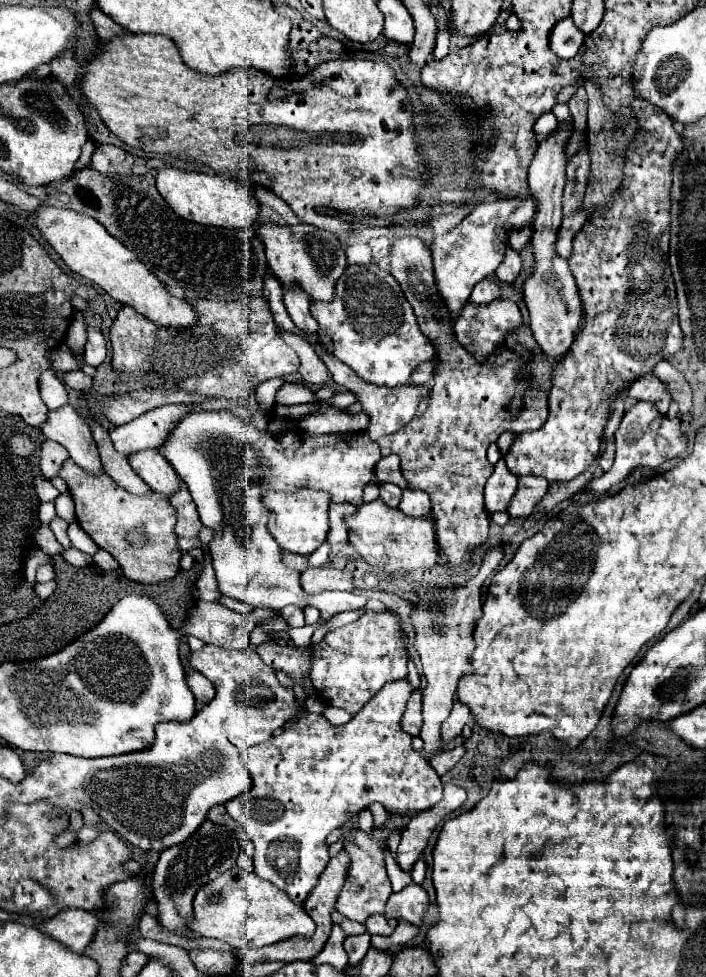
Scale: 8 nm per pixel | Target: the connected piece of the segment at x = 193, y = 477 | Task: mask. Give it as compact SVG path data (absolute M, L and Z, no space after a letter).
M220 410L220 412L192 412L192 414L186 414L180 424L172 430L172 434L168 436L168 440L160 446L160 454L172 464L172 468L176 470L176 474L186 482L190 494L192 494L192 500L198 508L198 514L200 514L200 520L204 526L208 528L214 528L216 534L214 538L210 540L210 554L212 554L212 566L214 566L214 572L216 572L216 582L218 582L218 592L220 596L228 596L228 598L234 598L234 600L240 600L240 602L246 602L250 604L252 608L258 608L258 606L268 606L268 608L284 608L288 604L292 606L298 606L298 608L306 608L306 606L314 606L322 612L322 620L328 620L332 614L336 612L344 612L344 610L362 610L368 602L368 598L364 594L352 594L352 592L324 592L324 594L306 594L300 586L300 572L292 572L290 568L284 568L282 560L280 560L280 552L282 548L276 544L276 540L270 536L270 532L266 530L266 522L268 522L268 510L260 504L260 490L262 488L272 488L272 490L296 490L296 488L302 488L302 486L310 486L310 488L316 488L316 490L324 490L330 494L332 502L350 502L350 504L360 504L362 502L362 490L368 482L376 482L372 480L372 468L376 464L376 460L380 460L380 448L376 442L368 440L368 436L364 436L364 432L358 432L358 434L324 434L324 436L310 436L306 432L294 432L294 434L280 434L278 438L272 436L268 430L258 430L256 426L236 418L234 414L226 412L226 410Z

